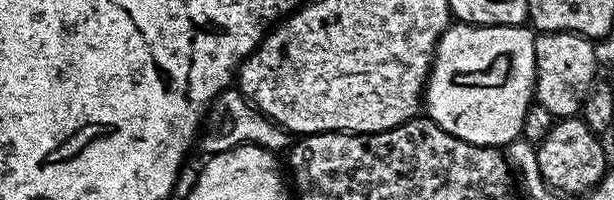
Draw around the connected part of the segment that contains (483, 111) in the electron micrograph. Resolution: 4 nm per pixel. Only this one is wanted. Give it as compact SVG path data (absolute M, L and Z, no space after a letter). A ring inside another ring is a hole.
M456 22L440 35L436 56L432 59L432 70L428 73L422 104L426 109L427 119L442 130L446 130L446 134L462 138L462 142L487 148L507 146L520 136L522 122L534 103L535 86L536 36L531 27L481 28Z

